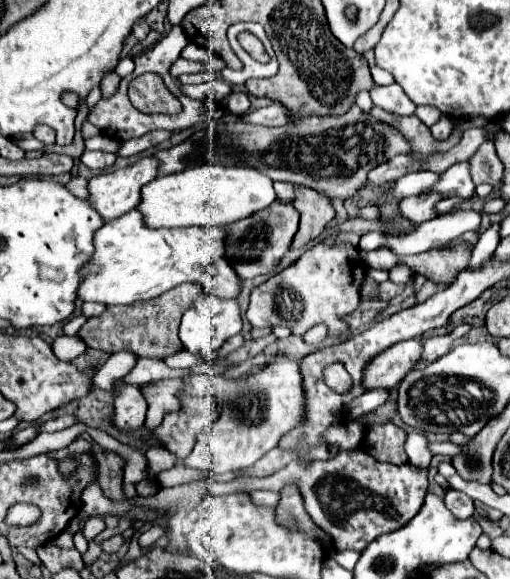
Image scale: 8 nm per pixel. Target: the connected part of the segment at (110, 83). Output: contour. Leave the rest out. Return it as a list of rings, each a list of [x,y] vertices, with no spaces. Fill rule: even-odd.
[[[115,71],[107,73],[107,75],[103,77],[103,81],[101,81],[101,91],[103,91],[103,97],[113,95],[113,93],[117,91],[117,87],[119,87],[119,81],[121,81],[121,77],[119,77]]]

